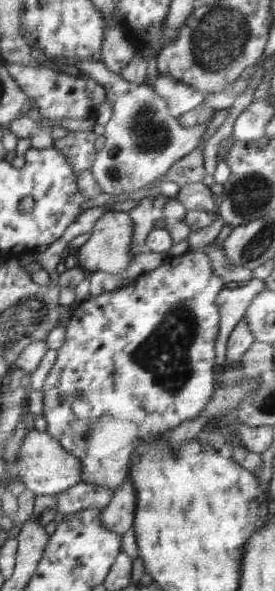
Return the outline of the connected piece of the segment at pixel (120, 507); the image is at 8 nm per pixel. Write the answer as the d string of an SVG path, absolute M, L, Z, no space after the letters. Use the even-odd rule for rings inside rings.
M127 479L114 489L111 502L101 511L101 524L105 526L105 530L121 536L127 533L135 520L136 503L135 488Z

